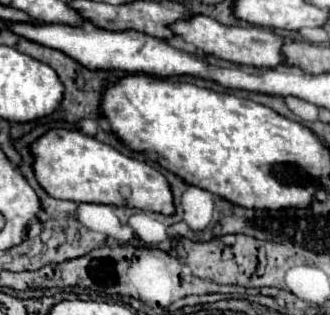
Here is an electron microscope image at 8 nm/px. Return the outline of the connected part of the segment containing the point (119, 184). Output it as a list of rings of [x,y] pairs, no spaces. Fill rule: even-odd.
[[[49,129],[29,147],[33,157],[33,173],[39,185],[55,199],[69,199],[75,203],[105,203],[105,205],[125,205],[143,211],[157,211],[163,215],[173,215],[173,197],[167,185],[167,179],[149,163],[137,161],[133,157],[125,157],[117,149],[89,137],[77,129]]]

